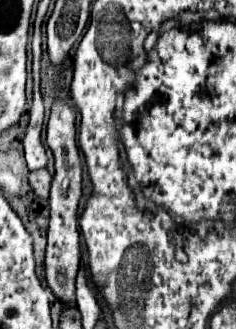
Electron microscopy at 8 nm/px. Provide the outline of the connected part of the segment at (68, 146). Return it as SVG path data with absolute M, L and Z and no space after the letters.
M62 98L52 104L48 120L48 146L56 158L56 174L50 190L50 226L46 248L46 280L52 292L68 304L74 304L74 280L80 264L80 232L78 232L78 202L82 198L82 162L76 146L76 110Z

